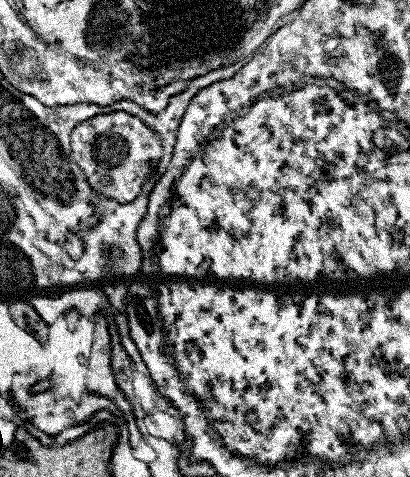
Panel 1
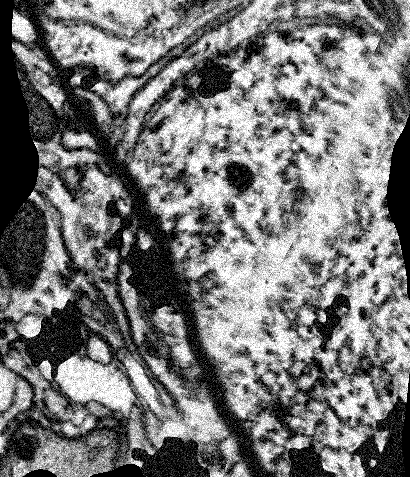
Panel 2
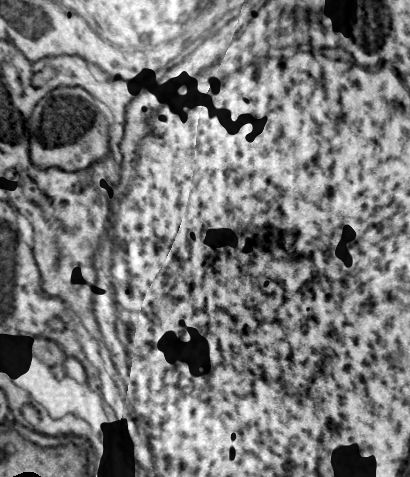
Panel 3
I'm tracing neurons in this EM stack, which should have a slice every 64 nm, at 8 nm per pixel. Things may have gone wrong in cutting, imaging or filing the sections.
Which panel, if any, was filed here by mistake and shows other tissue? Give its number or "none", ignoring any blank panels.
none

